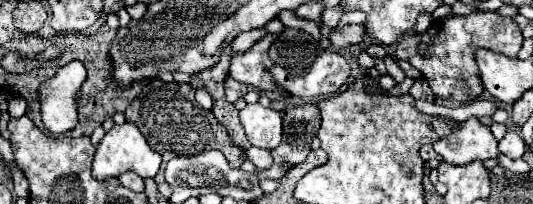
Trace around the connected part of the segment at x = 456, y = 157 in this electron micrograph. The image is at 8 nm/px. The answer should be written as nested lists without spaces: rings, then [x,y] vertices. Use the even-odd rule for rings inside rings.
[[[478,117],[462,121],[458,129],[452,129],[444,139],[438,139],[434,143],[434,151],[452,165],[466,165],[476,159],[484,161],[500,155],[498,141],[490,127],[480,123]]]

